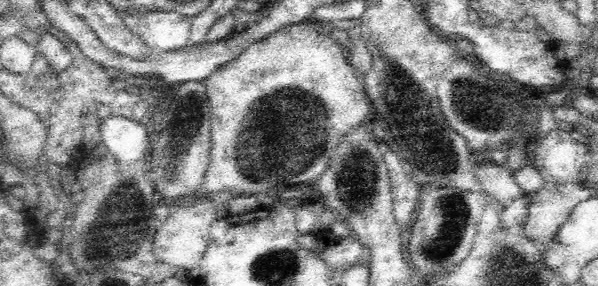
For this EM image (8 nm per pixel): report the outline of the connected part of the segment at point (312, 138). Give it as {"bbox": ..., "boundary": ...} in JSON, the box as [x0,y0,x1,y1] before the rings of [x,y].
{"bbox":[152,18,372,268],"boundary":[[[309,18],[304,22],[291,24],[262,40],[258,40],[254,44],[250,44],[240,56],[219,66],[206,80],[203,80],[208,95],[208,102],[210,103],[210,127],[212,127],[211,150],[207,171],[204,173],[203,179],[197,188],[196,202],[190,208],[176,206],[176,210],[170,212],[170,216],[166,218],[166,222],[162,224],[162,228],[156,232],[154,242],[152,243],[152,252],[156,256],[156,259],[160,260],[160,262],[166,262],[166,264],[172,264],[172,266],[182,266],[182,268],[190,268],[194,264],[199,264],[208,246],[212,222],[217,217],[216,208],[219,207],[215,205],[213,199],[218,192],[229,190],[236,196],[263,195],[267,189],[276,186],[276,184],[304,184],[304,182],[310,182],[310,180],[317,181],[320,175],[328,168],[328,163],[340,139],[351,128],[358,127],[359,124],[372,118],[370,116],[372,104],[366,94],[363,81],[360,81],[358,76],[356,76],[354,67],[350,64],[348,58],[342,54],[342,48],[338,44],[339,42],[334,36],[328,31],[321,29],[319,22]]]}

